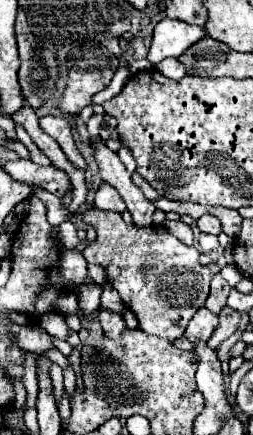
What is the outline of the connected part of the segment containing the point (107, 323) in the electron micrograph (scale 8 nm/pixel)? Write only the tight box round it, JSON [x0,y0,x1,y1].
[99,308,125,338]

